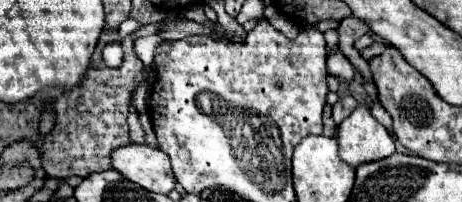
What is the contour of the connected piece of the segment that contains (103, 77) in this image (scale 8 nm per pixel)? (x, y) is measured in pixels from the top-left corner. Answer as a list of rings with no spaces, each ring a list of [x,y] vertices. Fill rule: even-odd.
[[[124,38],[124,64],[116,70],[108,68],[102,62],[102,50],[96,50],[92,56],[90,72],[80,88],[72,92],[62,92],[62,96],[52,96],[56,124],[48,134],[48,144],[42,148],[42,168],[52,178],[80,176],[88,178],[94,172],[110,170],[110,156],[116,148],[132,144],[128,134],[128,114],[132,104],[132,94],[142,80],[142,60],[134,52],[134,38]],[[68,110],[76,114],[66,114]]]

